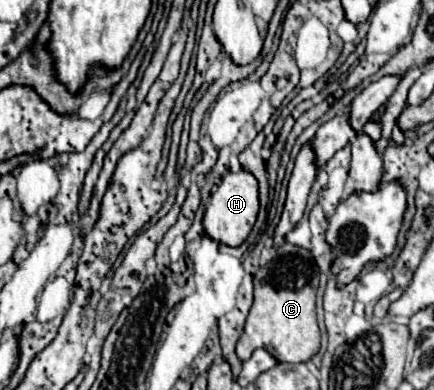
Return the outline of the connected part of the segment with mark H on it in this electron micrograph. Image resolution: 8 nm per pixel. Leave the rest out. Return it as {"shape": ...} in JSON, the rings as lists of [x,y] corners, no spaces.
{"shape":[[[245,169],[239,173],[229,171],[223,175],[221,183],[211,193],[211,201],[209,201],[205,217],[203,217],[203,227],[211,239],[231,245],[231,247],[237,247],[251,233],[257,213],[259,213],[259,187],[257,187],[255,175]]]}

